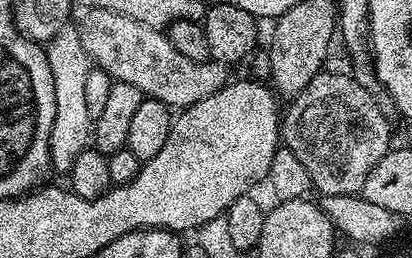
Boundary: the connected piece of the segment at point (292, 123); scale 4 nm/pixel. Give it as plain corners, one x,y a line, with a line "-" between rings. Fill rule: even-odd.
318,72
286,105
281,116
281,144
297,156
311,179
311,188
324,196
362,193
369,170
393,147
391,124
374,100
372,89
343,72

